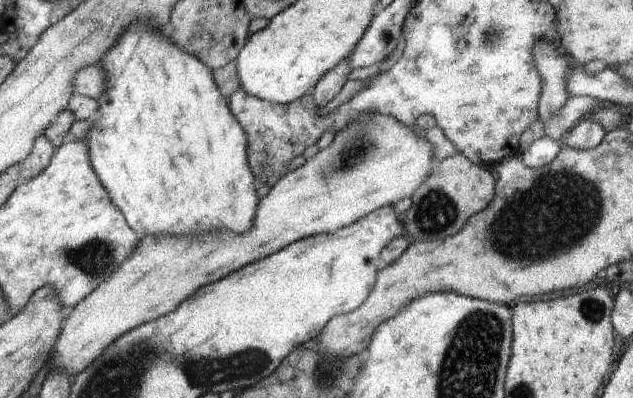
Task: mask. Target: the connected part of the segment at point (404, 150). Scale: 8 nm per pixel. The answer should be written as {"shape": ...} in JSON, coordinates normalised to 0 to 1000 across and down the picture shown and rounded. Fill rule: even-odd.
{"shape":[[[577,281],[542,317],[526,354],[490,394],[472,422],[444,442],[408,510],[400,565],[390,585],[362,580],[330,585],[308,595],[232,593],[221,603],[218,621],[171,704],[155,716],[134,751],[114,771],[111,791],[98,802],[93,847],[76,889],[76,940],[100,932],[112,952],[144,917],[186,847],[264,791],[302,739],[318,721],[352,701],[359,688],[381,676],[385,666],[438,636],[458,611],[509,585],[553,568],[566,550],[608,518],[621,518],[640,495],[654,495],[659,472],[687,430],[694,407],[684,402],[684,364],[670,344],[652,332],[651,317],[627,304],[622,294],[599,281]]]}

